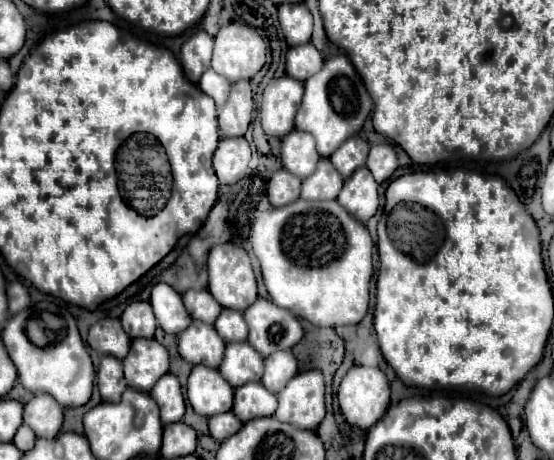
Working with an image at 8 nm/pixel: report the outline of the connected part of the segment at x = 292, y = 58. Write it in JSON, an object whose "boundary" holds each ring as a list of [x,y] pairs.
{"boundary":[[[298,45],[286,53],[286,73],[298,81],[306,81],[322,69],[322,55],[312,45]]]}

